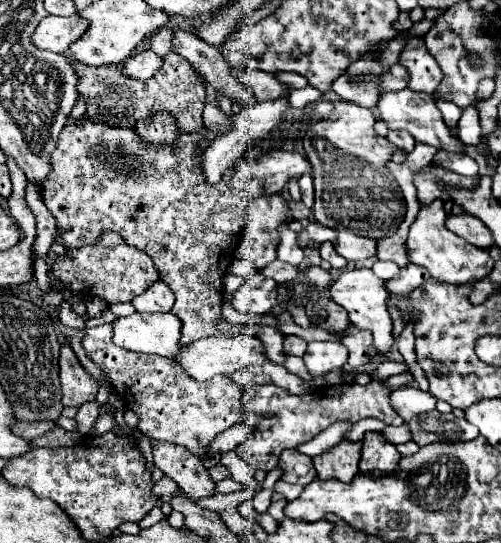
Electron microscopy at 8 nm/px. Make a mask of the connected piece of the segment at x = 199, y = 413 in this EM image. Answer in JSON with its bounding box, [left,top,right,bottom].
[82,323,244,457]

